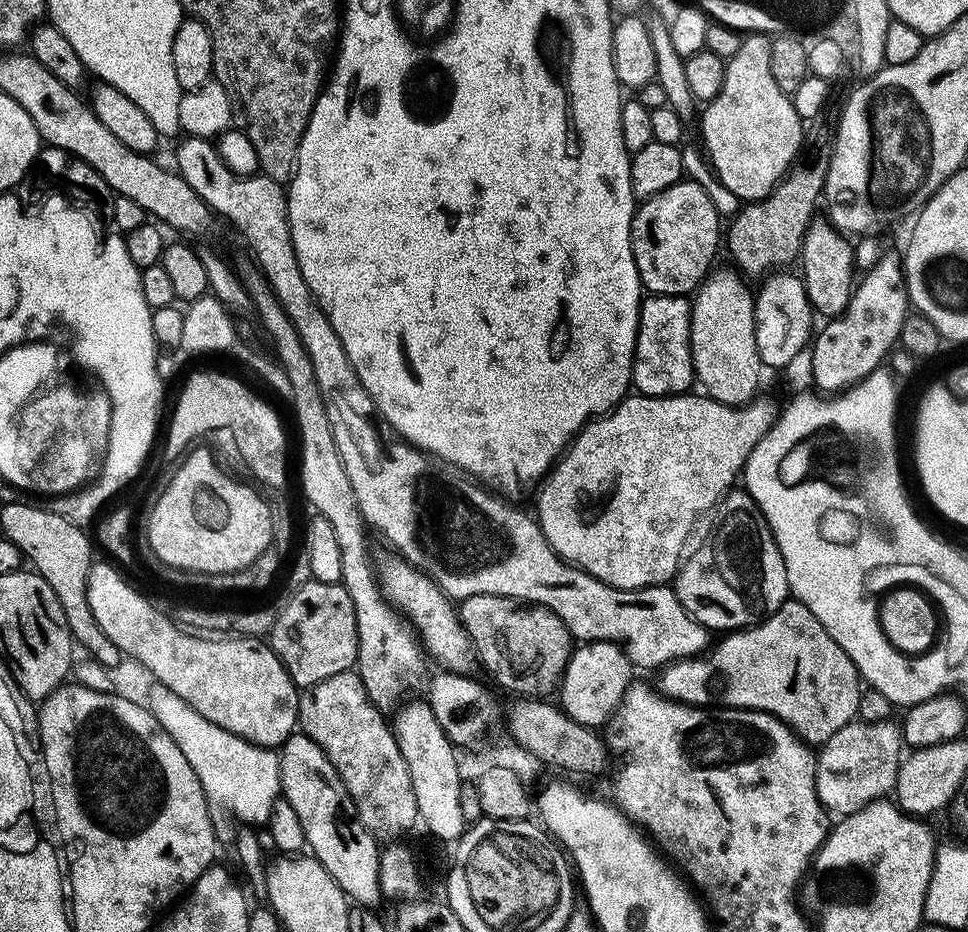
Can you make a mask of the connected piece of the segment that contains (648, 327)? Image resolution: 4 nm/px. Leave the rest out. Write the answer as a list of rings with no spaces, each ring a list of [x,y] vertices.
[[[649,295],[640,306],[640,325],[636,338],[636,353],[634,354],[634,366],[632,367],[632,383],[635,391],[641,396],[653,396],[654,398],[666,398],[667,396],[682,396],[693,391],[692,383],[697,383],[695,360],[692,357],[691,326],[692,326],[693,301],[686,296],[664,297]]]

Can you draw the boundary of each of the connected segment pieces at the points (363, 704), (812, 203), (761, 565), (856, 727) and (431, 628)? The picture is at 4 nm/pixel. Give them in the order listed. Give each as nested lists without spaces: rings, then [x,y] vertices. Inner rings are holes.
[[[355,671],[326,678],[300,698],[299,731],[317,743],[337,768],[366,830],[380,842],[392,842],[417,827],[420,815],[406,758],[402,758],[393,725],[384,720],[385,713],[372,705]]]
[[[804,168],[793,171],[784,183],[766,200],[752,202],[732,224],[732,237],[727,237],[726,248],[732,251],[732,260],[745,277],[767,277],[777,270],[787,269],[801,259],[808,229],[817,219],[816,207],[821,207],[824,194],[825,169]]]
[[[747,491],[729,492],[720,501],[715,516],[712,537],[683,561],[674,591],[684,609],[701,626],[713,633],[731,634],[755,628],[773,616],[790,599],[790,589],[786,562],[782,550],[778,550],[776,536]]]
[[[853,722],[838,730],[838,734],[834,734],[834,738],[823,745],[818,756],[816,789],[820,795],[820,803],[829,813],[840,812],[839,815],[845,817],[853,812],[860,812],[875,800],[891,797],[896,791],[905,752],[904,734],[899,723]]]
[[[394,554],[388,556],[389,557],[384,559],[381,564],[379,561],[377,575],[381,588],[384,591],[384,595],[389,600],[389,603],[407,618],[407,621],[419,634],[425,653],[435,663],[437,661],[442,667],[444,667],[441,669],[444,669],[447,673],[453,673],[455,675],[471,675],[474,670],[477,669],[478,661],[472,648],[472,643],[469,640],[469,636],[466,634],[464,627],[460,622],[457,609],[451,602],[451,599],[447,597],[445,593],[441,591],[440,587],[438,587],[438,585],[434,583],[433,580],[429,579],[429,577],[423,572],[410,567],[405,560]]]

